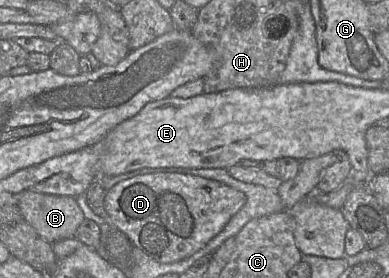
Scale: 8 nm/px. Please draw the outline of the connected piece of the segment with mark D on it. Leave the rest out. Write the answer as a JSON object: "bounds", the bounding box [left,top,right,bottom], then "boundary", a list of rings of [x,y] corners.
{"bounds":[105,172,245,262],"boundary":[[[157,172],[118,182],[106,192],[105,209],[112,224],[157,262],[183,260],[204,247],[245,205],[243,192],[204,177]]]}

